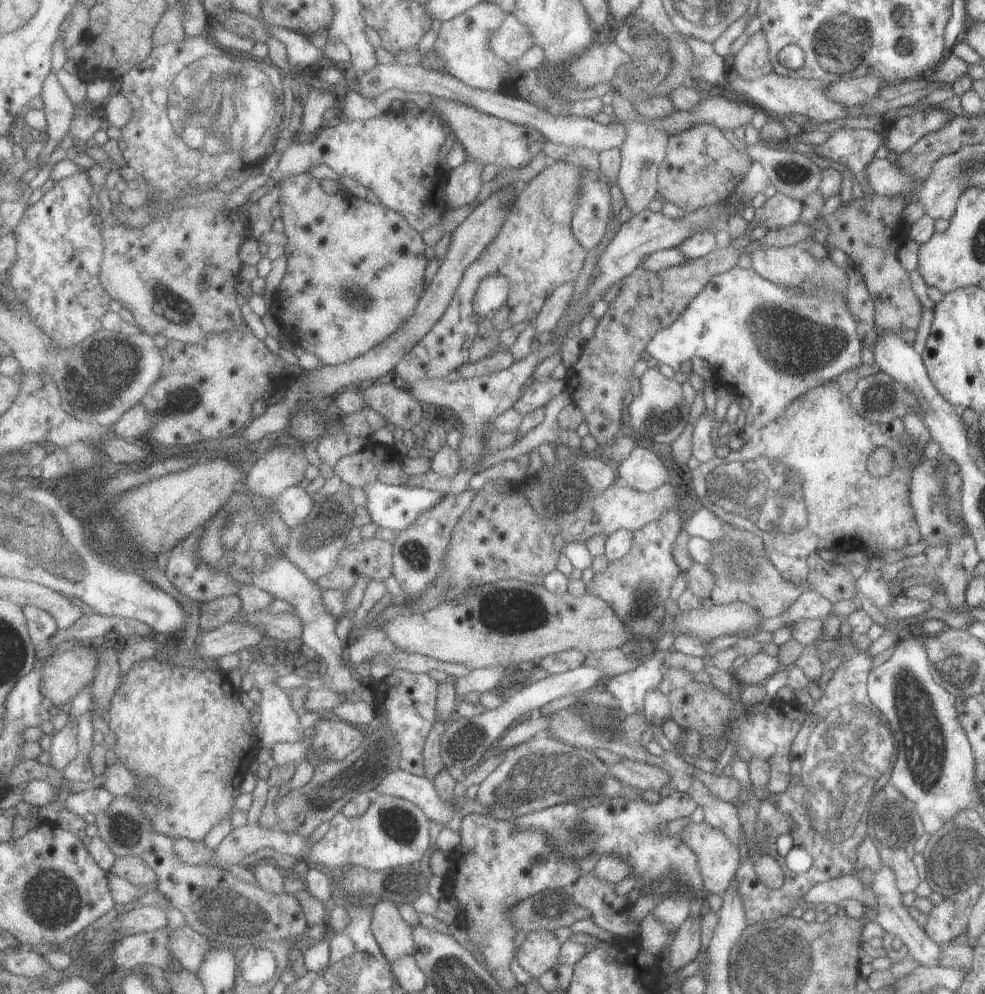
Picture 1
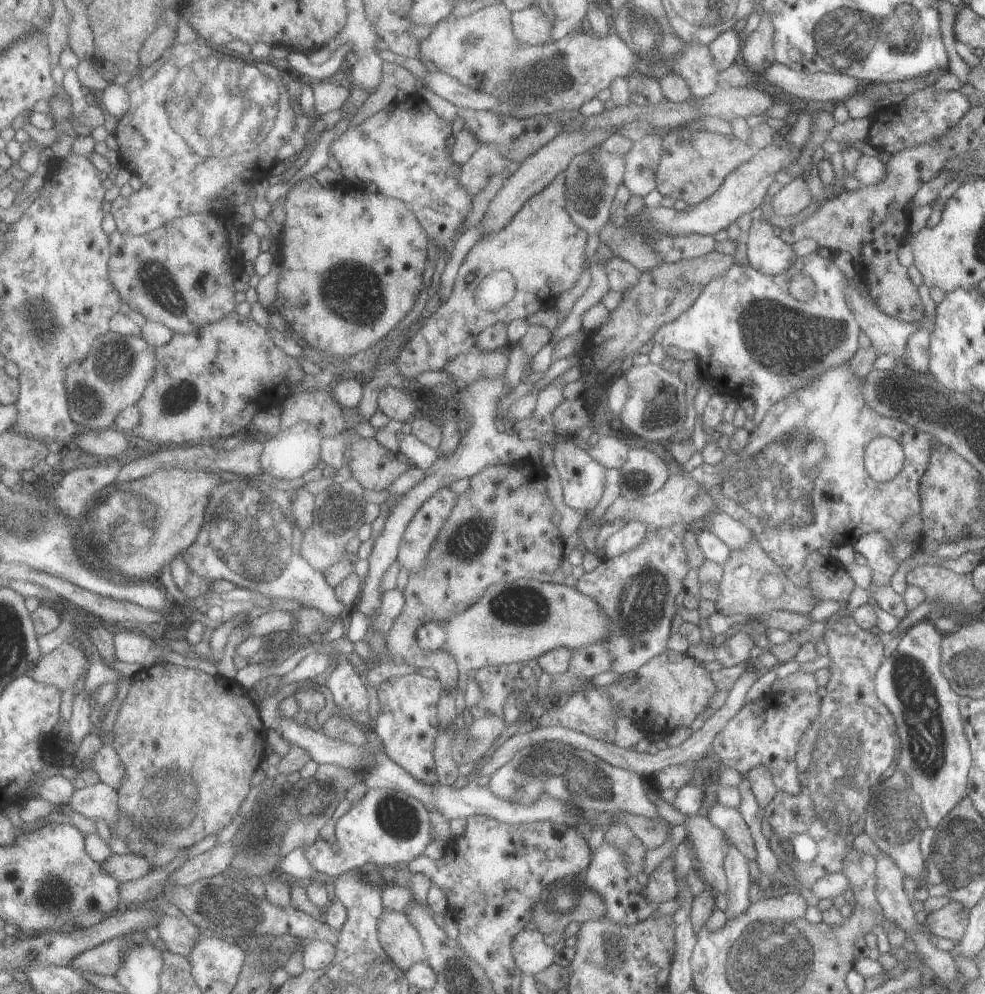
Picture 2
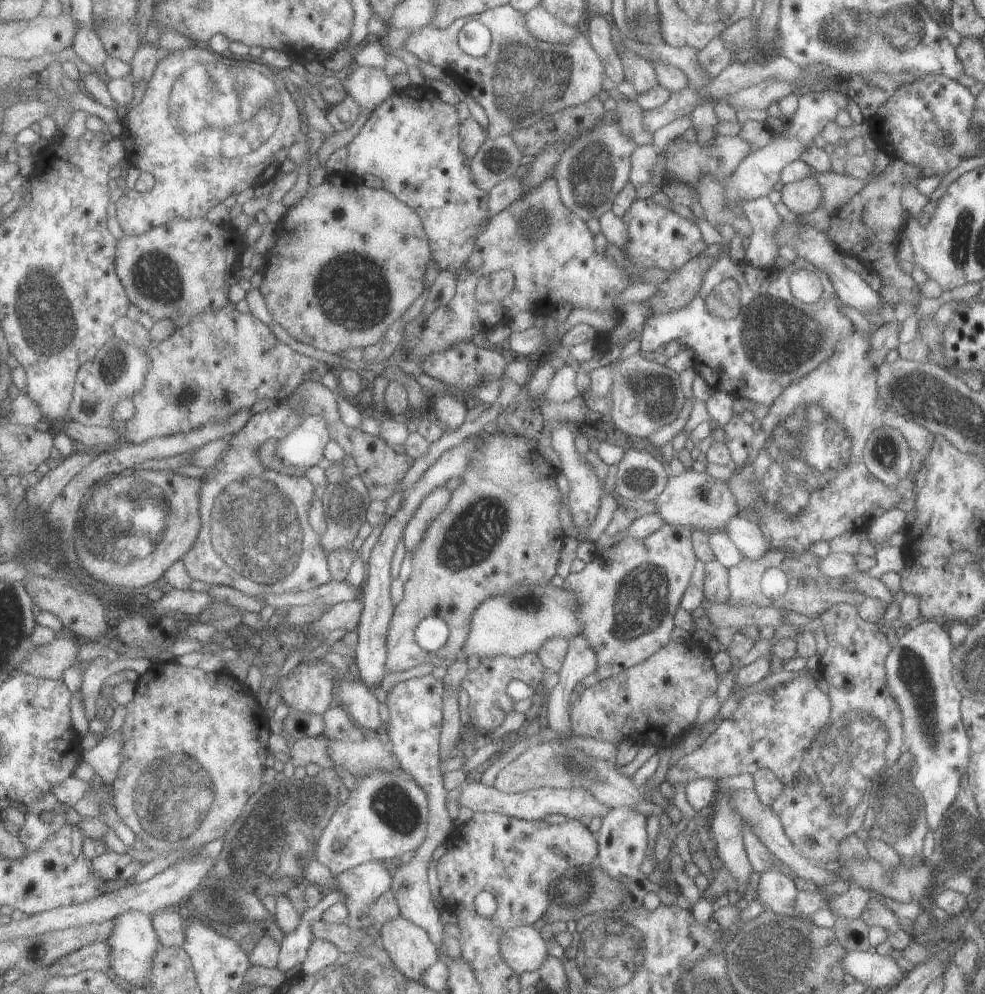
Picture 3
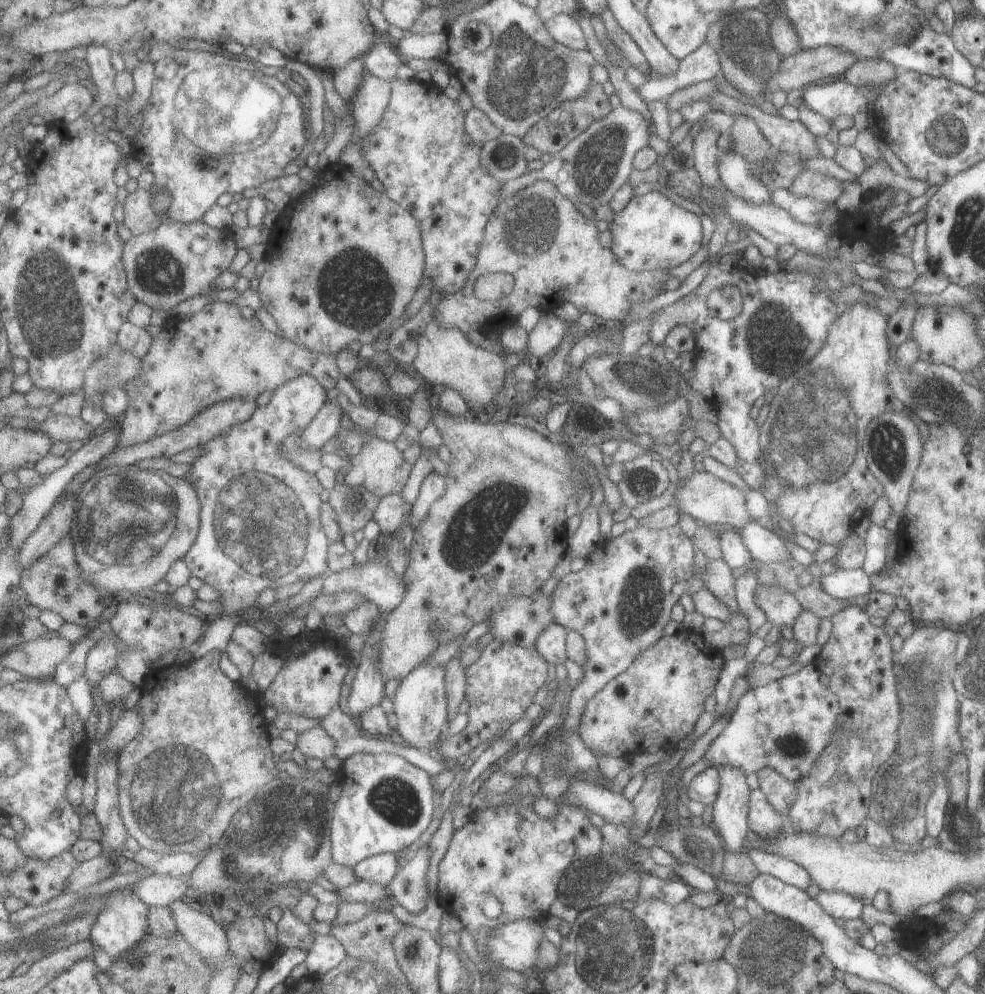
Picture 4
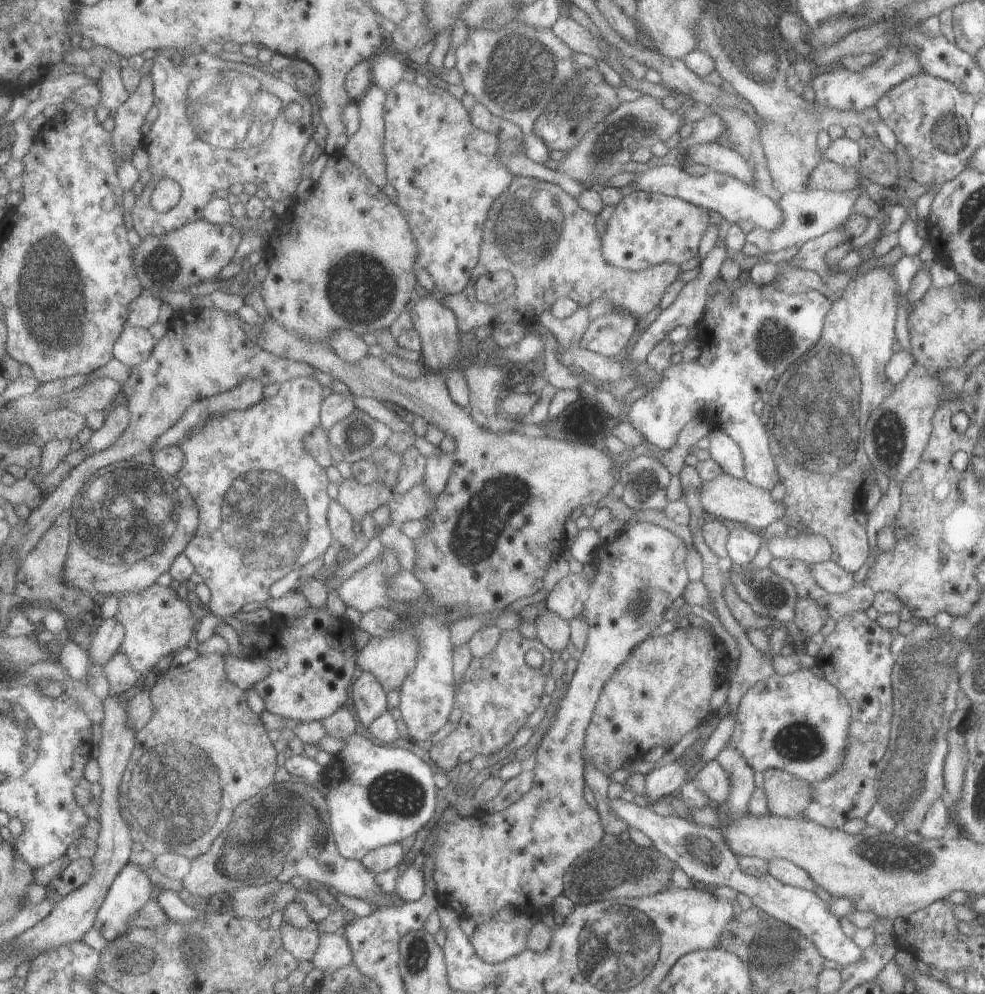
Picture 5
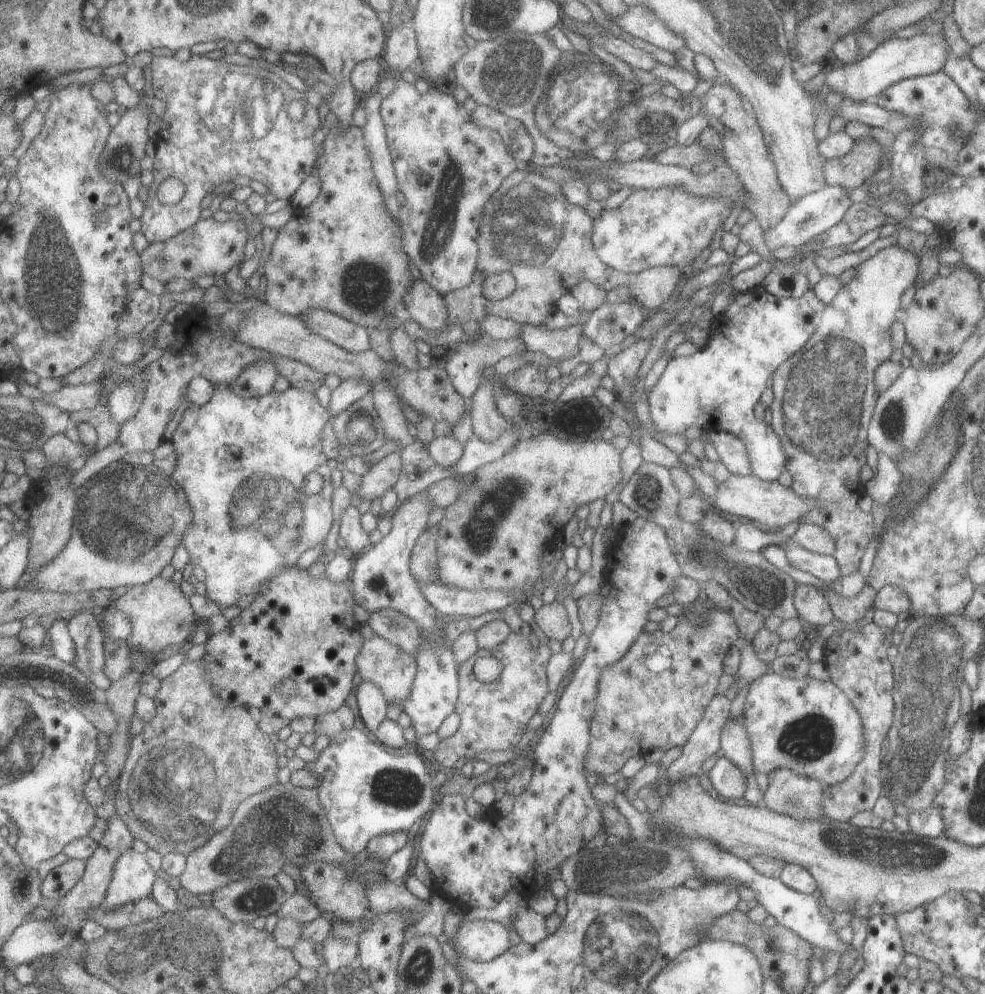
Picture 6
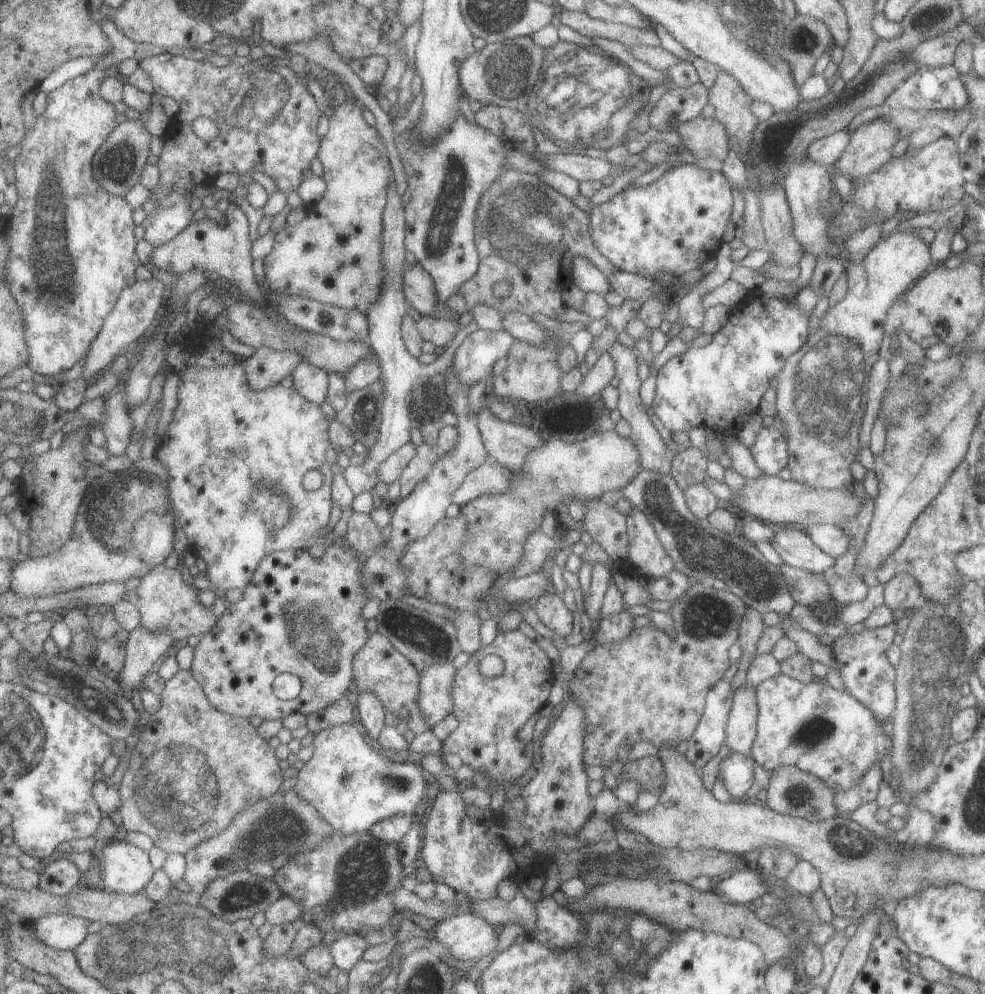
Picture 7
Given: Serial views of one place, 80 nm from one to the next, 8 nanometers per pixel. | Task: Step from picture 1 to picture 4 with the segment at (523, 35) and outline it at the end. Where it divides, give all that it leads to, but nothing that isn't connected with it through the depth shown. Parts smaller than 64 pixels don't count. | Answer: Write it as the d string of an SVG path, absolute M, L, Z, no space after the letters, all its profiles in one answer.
M561 13L548 18L546 22L541 21L552 36L552 40L557 41L558 44L566 45L574 51L587 50L584 32L571 14Z

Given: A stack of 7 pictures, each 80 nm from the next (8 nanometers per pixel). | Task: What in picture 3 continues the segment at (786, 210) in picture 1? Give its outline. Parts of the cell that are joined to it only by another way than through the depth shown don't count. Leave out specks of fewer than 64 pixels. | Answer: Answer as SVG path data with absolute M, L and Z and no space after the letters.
M813 176L784 185L780 202L796 215L812 213L822 200L822 186Z

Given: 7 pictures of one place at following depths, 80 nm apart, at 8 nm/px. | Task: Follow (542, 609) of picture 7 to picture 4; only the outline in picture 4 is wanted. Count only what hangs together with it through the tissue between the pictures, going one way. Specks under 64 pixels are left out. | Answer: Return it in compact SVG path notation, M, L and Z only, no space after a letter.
M559 623L550 624L546 632L542 632L538 638L535 648L540 656L552 666L563 666L567 660L566 640L568 630Z

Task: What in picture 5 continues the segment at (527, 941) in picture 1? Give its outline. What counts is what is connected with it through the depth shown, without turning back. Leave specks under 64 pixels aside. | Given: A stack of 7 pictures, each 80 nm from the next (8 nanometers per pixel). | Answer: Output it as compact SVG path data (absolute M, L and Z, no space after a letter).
M521 914L508 922L486 922L476 926L470 936L475 954L488 964L498 964L528 950L528 932L535 921Z

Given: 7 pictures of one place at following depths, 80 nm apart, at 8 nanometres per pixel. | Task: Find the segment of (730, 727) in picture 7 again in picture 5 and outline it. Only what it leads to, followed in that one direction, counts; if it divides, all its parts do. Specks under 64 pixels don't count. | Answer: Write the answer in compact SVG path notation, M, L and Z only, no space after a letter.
M724 746L715 760L726 770L728 780L730 780L728 798L717 805L717 807L720 807L724 820L730 826L732 820L748 814L750 796L755 790L755 772L746 764L746 760L742 760L742 754L738 750L730 748L730 746Z

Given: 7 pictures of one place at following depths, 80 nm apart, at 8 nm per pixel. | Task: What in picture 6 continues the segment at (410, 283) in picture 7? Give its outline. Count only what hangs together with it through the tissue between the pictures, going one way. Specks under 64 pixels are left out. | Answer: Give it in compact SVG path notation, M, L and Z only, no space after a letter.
M417 280L403 296L403 303L411 318L431 333L437 333L448 325L448 299L427 280Z

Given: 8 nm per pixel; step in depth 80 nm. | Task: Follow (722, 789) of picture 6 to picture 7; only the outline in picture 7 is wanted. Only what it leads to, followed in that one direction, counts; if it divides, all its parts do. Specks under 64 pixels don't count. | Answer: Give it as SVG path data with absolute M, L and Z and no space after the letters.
M733 753L726 756L719 766L719 773L724 779L724 786L733 798L747 795L754 780L755 760L750 755Z

